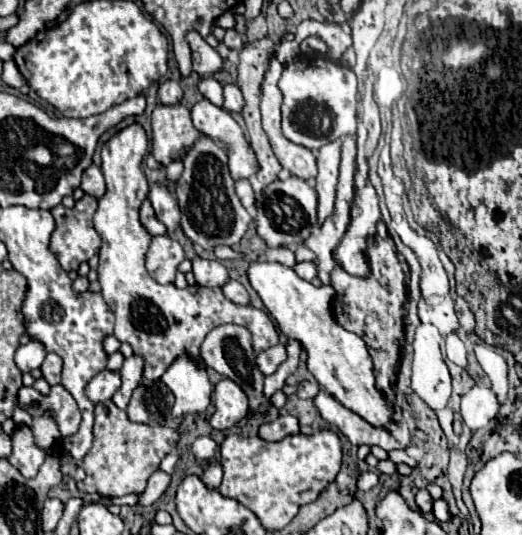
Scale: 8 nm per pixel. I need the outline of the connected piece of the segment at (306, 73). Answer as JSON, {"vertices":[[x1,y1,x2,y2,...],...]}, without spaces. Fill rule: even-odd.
{"vertices":[[303,56,283,68,283,74,279,78,279,88,283,92,281,126,287,140,299,146,305,146,309,150,319,150,327,142,355,134,359,94,357,94,357,76,349,66,343,66,341,62,333,62,325,56],[305,102,325,106,325,116,329,116,329,122,331,122,329,130,321,128,321,134,315,134,315,130,305,130,295,122,295,110,299,104,305,104]]}

